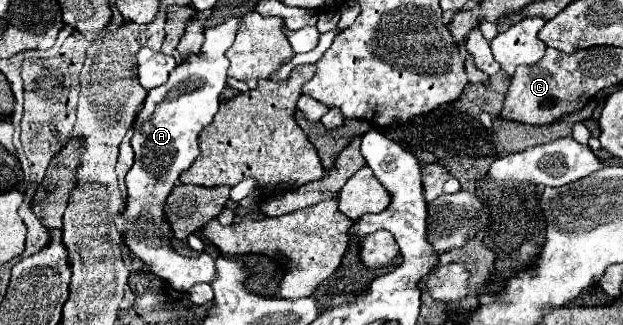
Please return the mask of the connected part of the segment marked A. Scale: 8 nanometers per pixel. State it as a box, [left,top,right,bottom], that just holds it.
[117,16,241,292]

